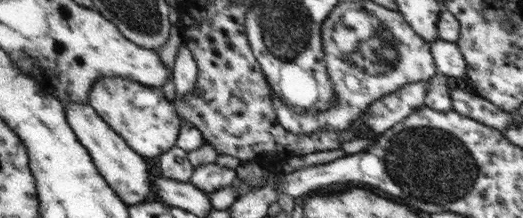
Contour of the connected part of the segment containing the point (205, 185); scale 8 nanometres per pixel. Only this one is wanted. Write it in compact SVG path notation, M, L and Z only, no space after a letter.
M214 162L201 164L192 169L190 183L203 193L211 193L235 181L234 169L225 168Z

